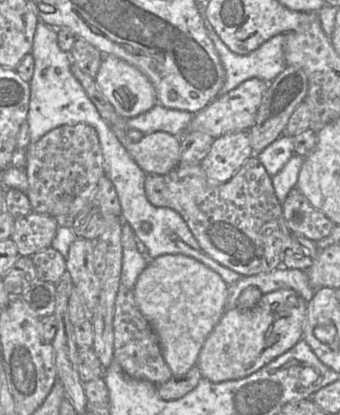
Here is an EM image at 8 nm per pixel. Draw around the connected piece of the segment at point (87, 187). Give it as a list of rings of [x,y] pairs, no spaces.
[[[85,123],[51,130],[37,142],[30,142],[26,149],[25,170],[31,211],[56,217],[59,226],[72,227],[73,219],[67,219],[70,203],[75,197],[81,197],[86,205],[99,179],[105,175],[96,130]]]

